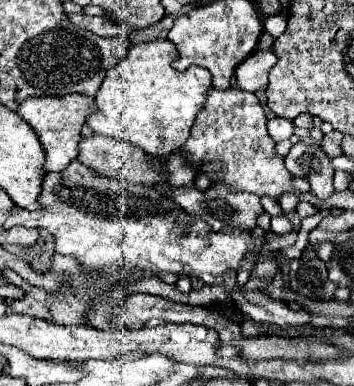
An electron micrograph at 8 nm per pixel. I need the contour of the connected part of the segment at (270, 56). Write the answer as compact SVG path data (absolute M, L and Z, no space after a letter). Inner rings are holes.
M256 49L240 67L236 69L236 83L244 91L260 91L268 87L268 73L276 65L278 57L272 49Z

